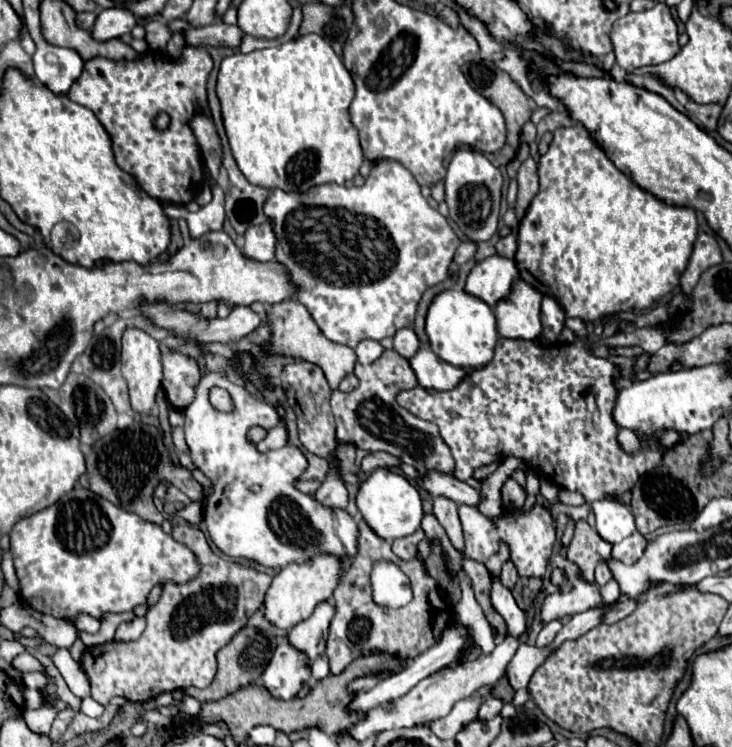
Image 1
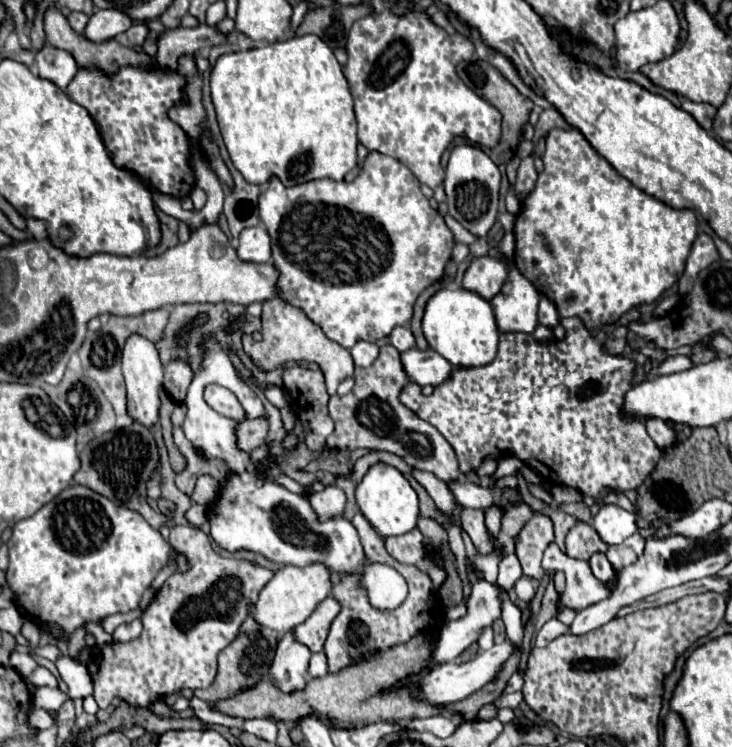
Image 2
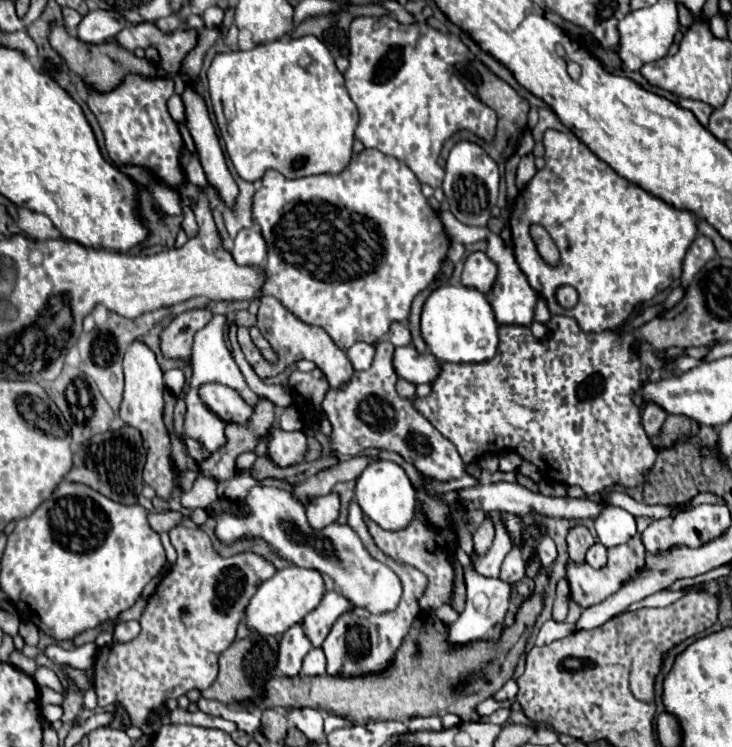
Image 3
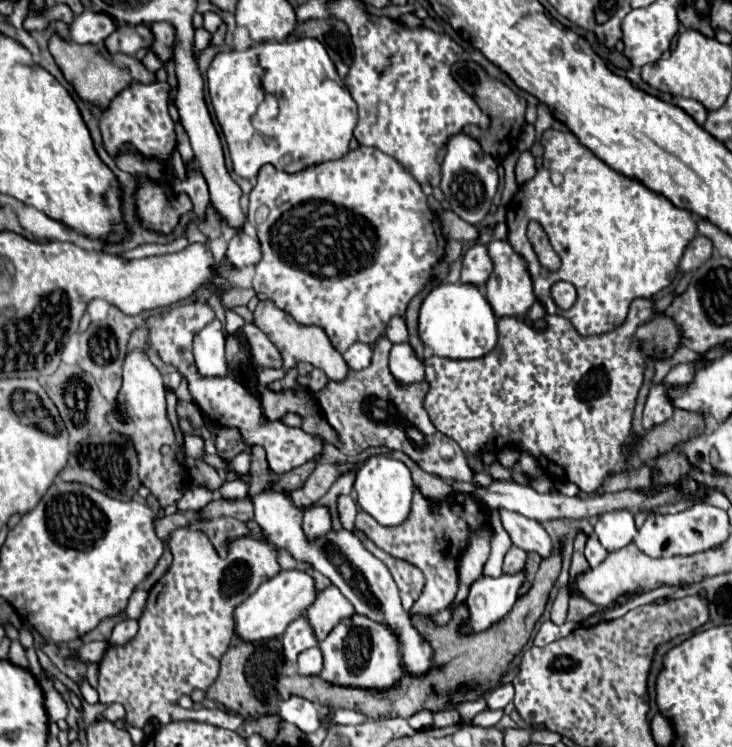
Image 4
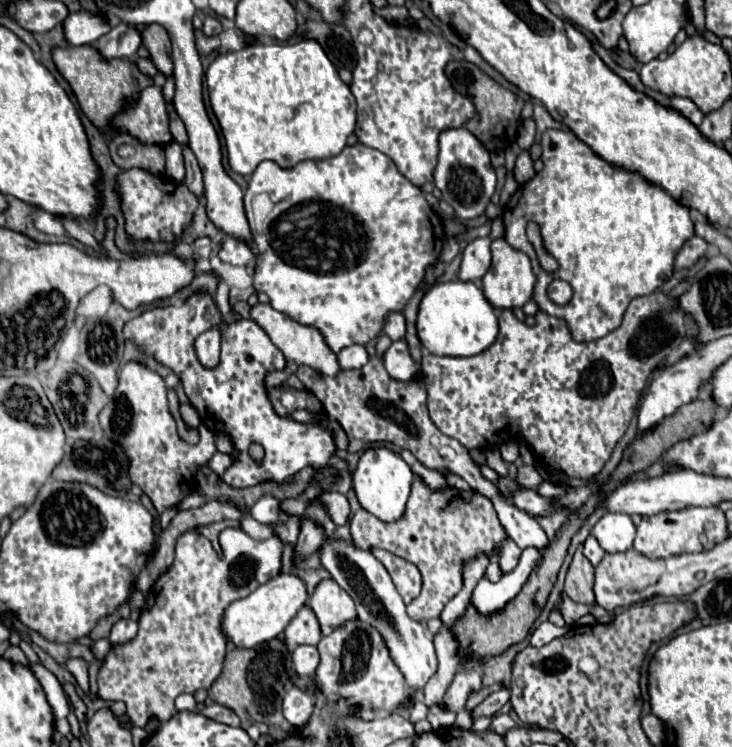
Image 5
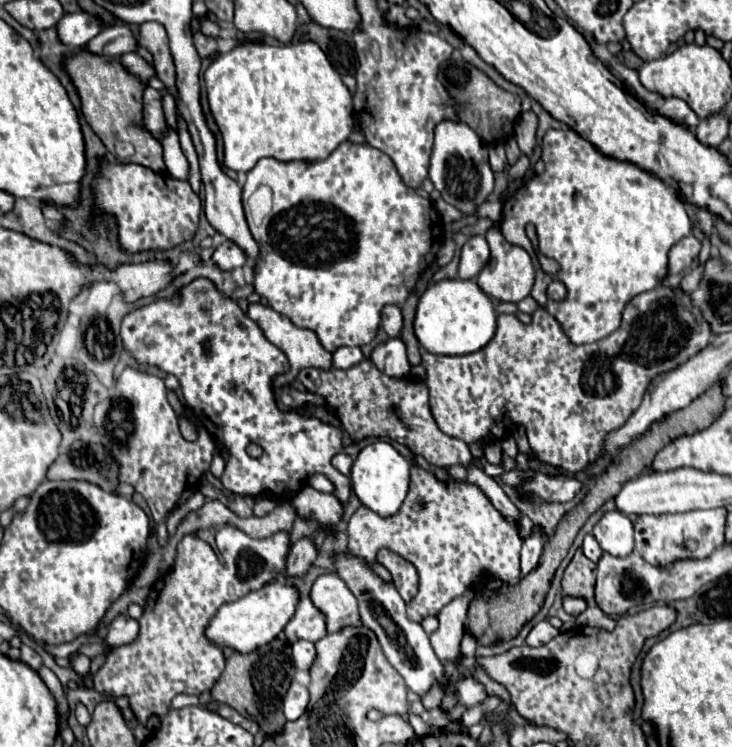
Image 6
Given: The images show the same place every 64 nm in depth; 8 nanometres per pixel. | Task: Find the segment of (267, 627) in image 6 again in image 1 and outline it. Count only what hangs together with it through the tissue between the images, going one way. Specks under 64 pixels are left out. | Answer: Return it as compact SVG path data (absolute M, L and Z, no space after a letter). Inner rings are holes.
M312 556L308 558L304 564L288 564L286 568L282 568L278 572L278 576L272 580L266 598L264 598L264 614L266 618L284 630L290 630L292 626L296 626L298 622L306 620L314 608L320 602L326 602L332 598L332 592L338 588L340 584L340 576L344 576L344 558L340 556Z

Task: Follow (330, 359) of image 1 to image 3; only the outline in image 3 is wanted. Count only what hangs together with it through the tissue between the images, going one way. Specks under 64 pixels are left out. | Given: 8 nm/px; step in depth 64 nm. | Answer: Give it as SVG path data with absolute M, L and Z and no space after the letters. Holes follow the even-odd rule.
M262 296L260 298L260 310L258 310L258 330L262 332L262 336L268 340L268 344L272 346L272 350L276 352L278 360L274 364L270 364L268 360L264 360L262 352L254 346L254 342L250 340L248 336L248 330L246 328L240 328L238 330L238 342L242 346L242 352L246 356L246 360L252 364L254 372L260 376L260 378L266 378L266 376L276 376L280 374L286 366L298 362L298 360L312 360L324 374L326 374L326 380L330 384L330 388L338 388L340 384L348 382L352 378L352 362L348 360L346 352L342 348L338 348L334 344L334 340L320 328L320 326L312 326L312 324L306 324L302 322L298 316L294 316L288 308L284 308L280 304L280 300L272 298L272 296Z

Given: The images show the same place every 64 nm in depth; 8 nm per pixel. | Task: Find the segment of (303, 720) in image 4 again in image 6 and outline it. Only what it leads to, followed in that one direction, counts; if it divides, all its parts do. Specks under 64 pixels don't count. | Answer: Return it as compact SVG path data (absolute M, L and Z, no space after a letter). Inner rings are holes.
M292 682L292 686L288 688L288 694L286 694L286 700L284 700L284 716L286 716L286 720L290 720L290 722L298 720L306 712L308 700L310 700L308 688L298 684L298 682Z

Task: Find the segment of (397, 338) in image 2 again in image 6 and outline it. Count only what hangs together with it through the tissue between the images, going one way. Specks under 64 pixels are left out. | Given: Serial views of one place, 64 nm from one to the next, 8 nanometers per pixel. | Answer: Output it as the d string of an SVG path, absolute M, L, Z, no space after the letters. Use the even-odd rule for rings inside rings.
M384 306L382 310L382 328L390 338L398 338L402 332L402 314L398 306Z

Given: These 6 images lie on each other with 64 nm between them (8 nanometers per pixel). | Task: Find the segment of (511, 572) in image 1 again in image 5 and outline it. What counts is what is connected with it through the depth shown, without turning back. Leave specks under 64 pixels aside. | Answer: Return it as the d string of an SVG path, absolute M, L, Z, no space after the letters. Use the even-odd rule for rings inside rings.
M414 478L412 494L406 504L406 512L396 522L382 522L366 510L350 520L352 540L370 550L372 546L388 550L418 566L422 574L422 594L408 604L408 616L418 622L428 622L438 618L444 606L462 588L462 562L478 554L490 554L492 548L500 546L500 568L502 572L512 572L520 562L520 548L508 538L498 522L492 502L478 492L460 492L456 488L446 488L432 492L426 484Z

